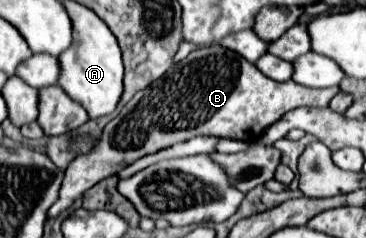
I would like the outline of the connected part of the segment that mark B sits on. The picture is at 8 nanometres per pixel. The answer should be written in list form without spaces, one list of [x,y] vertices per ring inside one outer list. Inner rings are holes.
[[[222,45],[202,47],[192,51],[184,61],[172,65],[164,77],[138,91],[122,111],[106,125],[102,137],[90,153],[78,155],[66,169],[58,201],[50,207],[48,217],[58,217],[62,211],[82,197],[90,187],[108,175],[116,175],[130,163],[148,153],[188,141],[196,135],[212,135],[254,143],[266,127],[276,123],[284,113],[296,107],[328,107],[340,87],[308,89],[294,81],[272,81],[262,71]]]

